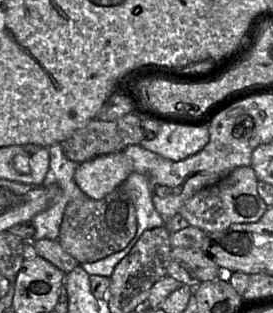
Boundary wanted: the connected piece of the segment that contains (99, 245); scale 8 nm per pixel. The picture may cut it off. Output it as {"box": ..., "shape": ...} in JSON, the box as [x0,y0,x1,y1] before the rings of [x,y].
{"box":[58,187,137,264],"shape":[[[117,187],[99,200],[89,197],[70,201],[63,214],[58,241],[78,264],[93,263],[127,247],[137,231],[136,209],[130,195]]]}

